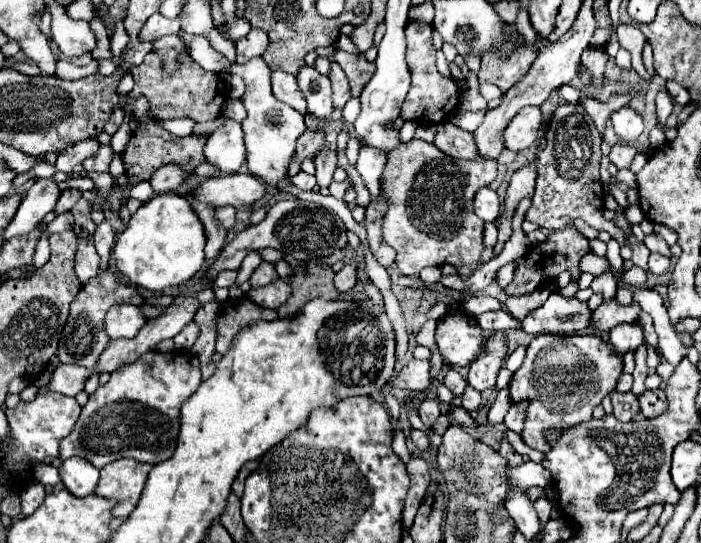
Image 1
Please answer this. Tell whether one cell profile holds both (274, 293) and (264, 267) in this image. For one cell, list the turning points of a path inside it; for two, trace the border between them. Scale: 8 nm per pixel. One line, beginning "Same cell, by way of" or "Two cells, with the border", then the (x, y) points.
Two cells, with the border (251, 289), (268, 286), (269, 284), (272, 284), (273, 282), (276, 282), (279, 279)

